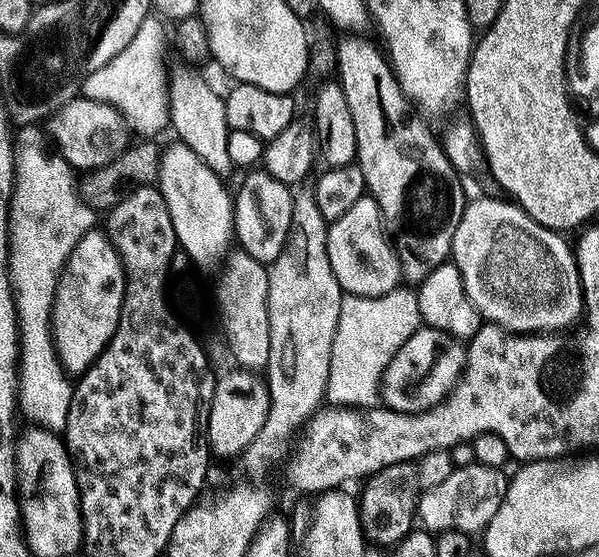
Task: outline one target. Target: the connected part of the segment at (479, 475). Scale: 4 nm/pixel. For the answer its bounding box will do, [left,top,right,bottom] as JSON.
[418,465,506,535]

